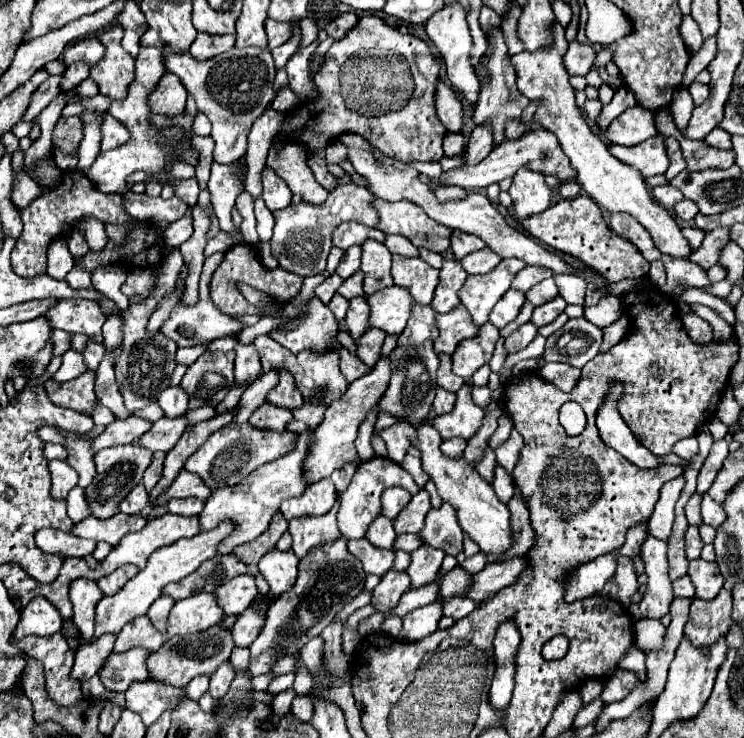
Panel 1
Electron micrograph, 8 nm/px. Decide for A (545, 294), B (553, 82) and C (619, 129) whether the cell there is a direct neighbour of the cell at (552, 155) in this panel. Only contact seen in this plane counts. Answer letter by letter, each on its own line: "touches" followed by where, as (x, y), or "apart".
A: apart
B: touches (562, 150)
C: apart

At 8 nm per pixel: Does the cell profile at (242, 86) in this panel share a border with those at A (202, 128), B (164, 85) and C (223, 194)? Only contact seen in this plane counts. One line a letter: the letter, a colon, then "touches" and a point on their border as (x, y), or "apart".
A: touches (208, 120)
B: touches (179, 78)
C: touches (227, 163)

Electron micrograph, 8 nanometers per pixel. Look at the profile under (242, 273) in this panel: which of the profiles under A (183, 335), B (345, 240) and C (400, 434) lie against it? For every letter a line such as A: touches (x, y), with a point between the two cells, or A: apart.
A: touches (209, 293)
B: apart
C: apart

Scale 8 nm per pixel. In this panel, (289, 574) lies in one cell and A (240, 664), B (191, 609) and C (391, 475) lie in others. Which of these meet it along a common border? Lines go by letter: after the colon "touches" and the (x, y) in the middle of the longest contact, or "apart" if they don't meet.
A: apart
B: apart
C: apart

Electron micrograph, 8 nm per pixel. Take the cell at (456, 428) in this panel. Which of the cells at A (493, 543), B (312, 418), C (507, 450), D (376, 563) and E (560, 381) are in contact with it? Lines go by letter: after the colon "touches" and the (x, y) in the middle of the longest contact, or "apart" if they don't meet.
A: touches (436, 430)
B: apart
C: apart
D: apart
E: apart

